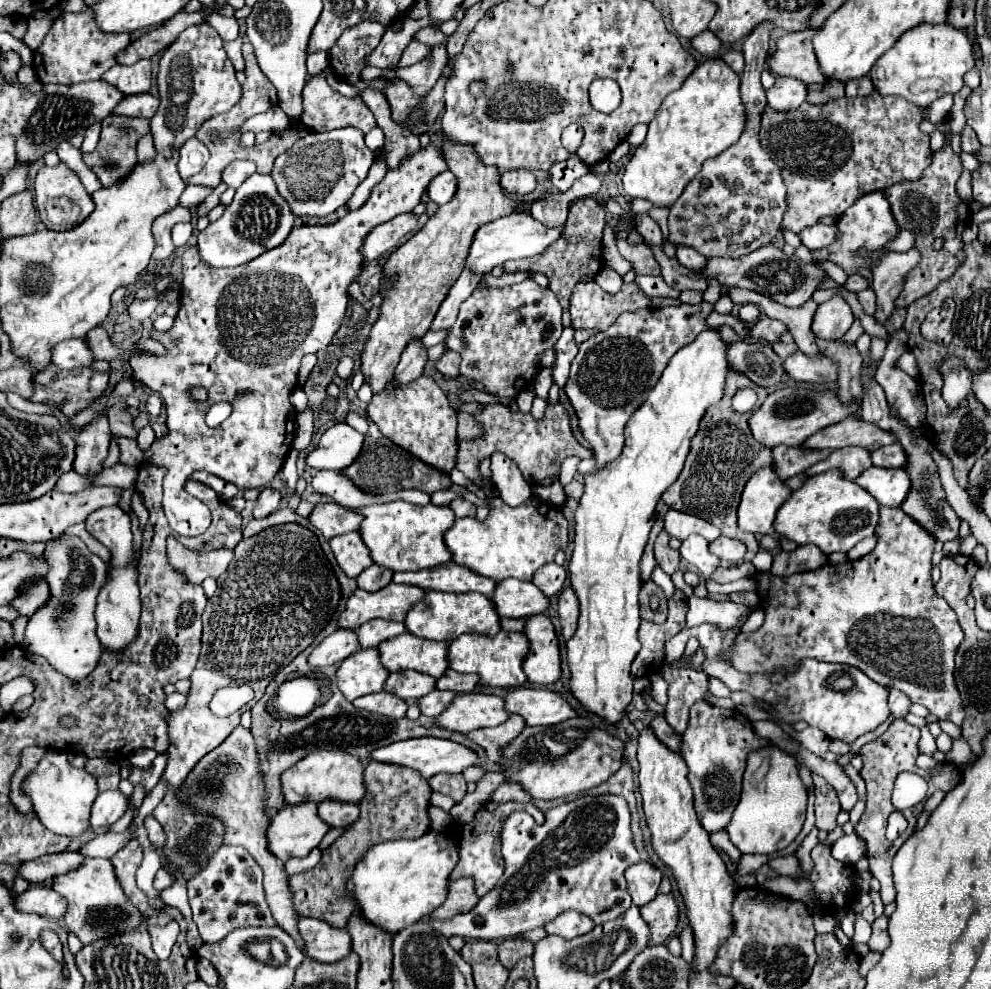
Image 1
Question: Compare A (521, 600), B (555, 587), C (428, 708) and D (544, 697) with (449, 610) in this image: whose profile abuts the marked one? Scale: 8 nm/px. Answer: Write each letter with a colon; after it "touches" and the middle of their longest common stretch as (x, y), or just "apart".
A: touches (494, 607)
B: apart
C: apart
D: apart

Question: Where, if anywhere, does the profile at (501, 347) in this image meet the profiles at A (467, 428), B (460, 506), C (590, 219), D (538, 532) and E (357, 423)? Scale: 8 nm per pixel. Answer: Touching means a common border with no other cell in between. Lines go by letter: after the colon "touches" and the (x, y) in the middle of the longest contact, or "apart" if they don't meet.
A: apart
B: apart
C: touches (556, 297)
D: apart
E: apart

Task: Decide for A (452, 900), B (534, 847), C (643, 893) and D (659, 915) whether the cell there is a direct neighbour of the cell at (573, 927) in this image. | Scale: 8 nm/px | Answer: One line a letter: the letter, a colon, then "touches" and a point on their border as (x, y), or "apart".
A: apart
B: touches (572, 910)
C: apart
D: apart

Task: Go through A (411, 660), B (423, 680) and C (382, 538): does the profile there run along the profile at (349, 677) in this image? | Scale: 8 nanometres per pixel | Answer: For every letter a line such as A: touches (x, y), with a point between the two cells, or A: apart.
A: touches (380, 661)
B: touches (384, 682)
C: apart

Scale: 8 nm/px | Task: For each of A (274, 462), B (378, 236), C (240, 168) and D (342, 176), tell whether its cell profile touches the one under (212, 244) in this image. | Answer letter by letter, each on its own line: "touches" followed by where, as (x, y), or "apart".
A: touches (245, 262)
B: apart
C: touches (245, 180)
D: touches (283, 198)

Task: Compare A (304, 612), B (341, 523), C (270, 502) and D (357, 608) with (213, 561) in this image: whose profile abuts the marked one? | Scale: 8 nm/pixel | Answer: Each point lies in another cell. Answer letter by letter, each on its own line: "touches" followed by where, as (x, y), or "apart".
A: touches (228, 565)
B: apart
C: apart
D: apart

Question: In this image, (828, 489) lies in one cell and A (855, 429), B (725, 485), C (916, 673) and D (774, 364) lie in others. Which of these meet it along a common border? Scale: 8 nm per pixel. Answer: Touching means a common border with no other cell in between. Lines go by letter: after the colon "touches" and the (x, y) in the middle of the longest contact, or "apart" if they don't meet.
A: apart
B: apart
C: touches (877, 520)
D: apart

